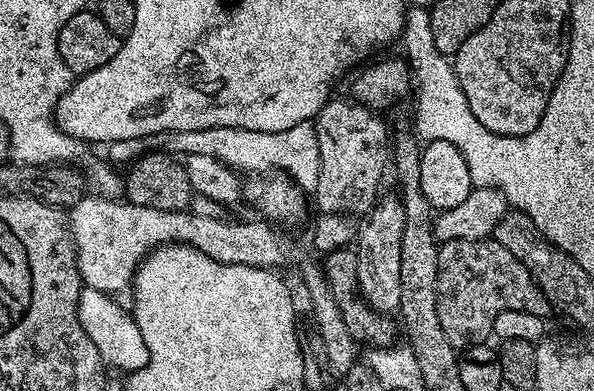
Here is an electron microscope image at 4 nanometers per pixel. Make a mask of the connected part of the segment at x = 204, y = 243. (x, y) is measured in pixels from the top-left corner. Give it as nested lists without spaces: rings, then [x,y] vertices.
[[[86,194],[72,205],[66,223],[72,233],[72,245],[76,247],[76,267],[80,269],[83,287],[120,294],[131,285],[141,260],[152,249],[169,242],[191,244],[202,254],[214,258],[214,262],[280,270],[288,260],[288,240],[275,223],[255,219],[239,224],[235,218],[206,218],[188,210],[163,212],[130,204],[124,198]]]

